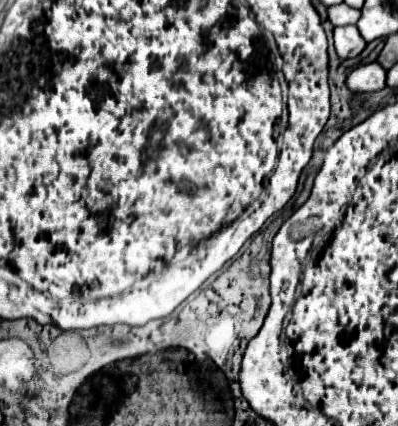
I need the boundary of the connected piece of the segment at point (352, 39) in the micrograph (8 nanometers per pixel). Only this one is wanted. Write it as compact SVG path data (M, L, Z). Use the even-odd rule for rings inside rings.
M341 26L341 28L335 28L333 38L335 38L337 56L339 56L341 60L345 60L345 58L355 58L355 56L359 56L359 54L363 52L363 48L365 48L365 42L363 42L363 38L359 36L357 26Z

